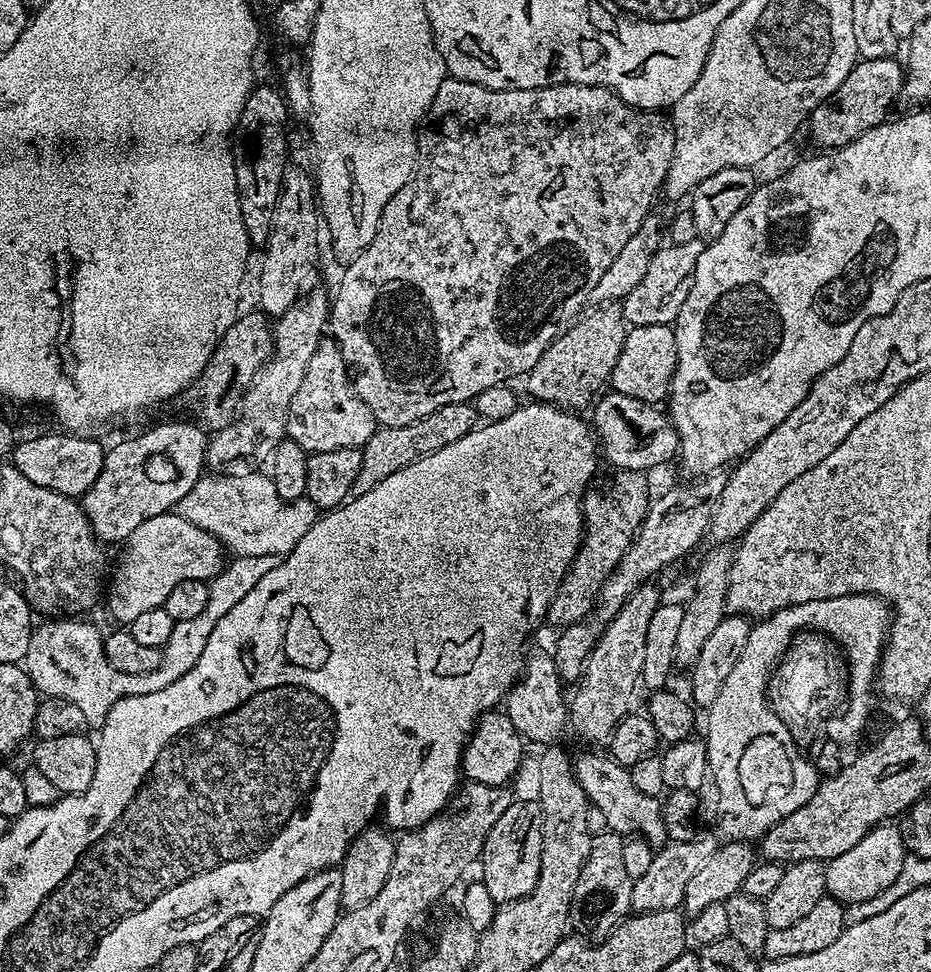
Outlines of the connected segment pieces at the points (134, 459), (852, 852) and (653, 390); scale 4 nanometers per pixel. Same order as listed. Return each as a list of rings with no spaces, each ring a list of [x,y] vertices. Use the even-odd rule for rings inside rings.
[[[172,420],[169,424],[156,424],[153,428],[146,429],[141,436],[124,440],[105,451],[102,470],[90,490],[86,490],[82,497],[84,513],[101,542],[127,541],[128,536],[134,534],[134,530],[138,530],[142,522],[146,522],[146,518],[173,511],[178,500],[194,489],[195,484],[205,475],[209,437],[199,423],[191,423],[183,424],[180,420]]]
[[[889,822],[871,828],[866,838],[858,842],[858,846],[850,846],[846,854],[838,854],[838,858],[827,861],[827,895],[847,906],[854,902],[866,902],[866,898],[882,894],[882,890],[886,890],[886,886],[890,886],[898,878],[898,870],[902,870],[905,855],[902,834],[895,823]]]
[[[673,325],[629,327],[626,342],[622,342],[622,354],[618,354],[618,362],[614,362],[610,388],[618,394],[626,394],[626,398],[659,405],[670,395],[675,369],[676,329]]]

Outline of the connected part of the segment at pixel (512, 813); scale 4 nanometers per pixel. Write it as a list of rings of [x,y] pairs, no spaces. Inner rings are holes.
[[[513,802],[504,811],[502,818],[498,818],[498,822],[490,826],[484,849],[480,851],[479,868],[484,875],[482,883],[486,894],[490,894],[490,898],[497,905],[520,900],[534,890],[540,880],[540,826],[535,803]]]

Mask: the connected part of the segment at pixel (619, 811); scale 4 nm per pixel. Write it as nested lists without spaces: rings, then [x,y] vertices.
[[[584,752],[574,760],[574,775],[580,788],[588,796],[588,803],[593,809],[600,811],[607,827],[617,834],[632,832],[637,837],[648,841],[652,846],[660,846],[668,840],[661,818],[661,801],[650,794],[642,794],[642,790],[634,790],[634,782],[629,769],[603,755],[595,756],[592,752]]]

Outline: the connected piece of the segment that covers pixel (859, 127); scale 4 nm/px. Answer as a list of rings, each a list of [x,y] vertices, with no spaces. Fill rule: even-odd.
[[[887,56],[873,60],[861,59],[846,74],[842,86],[830,94],[822,103],[811,112],[806,120],[806,132],[812,135],[812,140],[820,150],[835,150],[845,148],[871,128],[885,123],[889,119],[888,111],[892,103],[901,99],[904,91],[905,69],[899,59]]]

